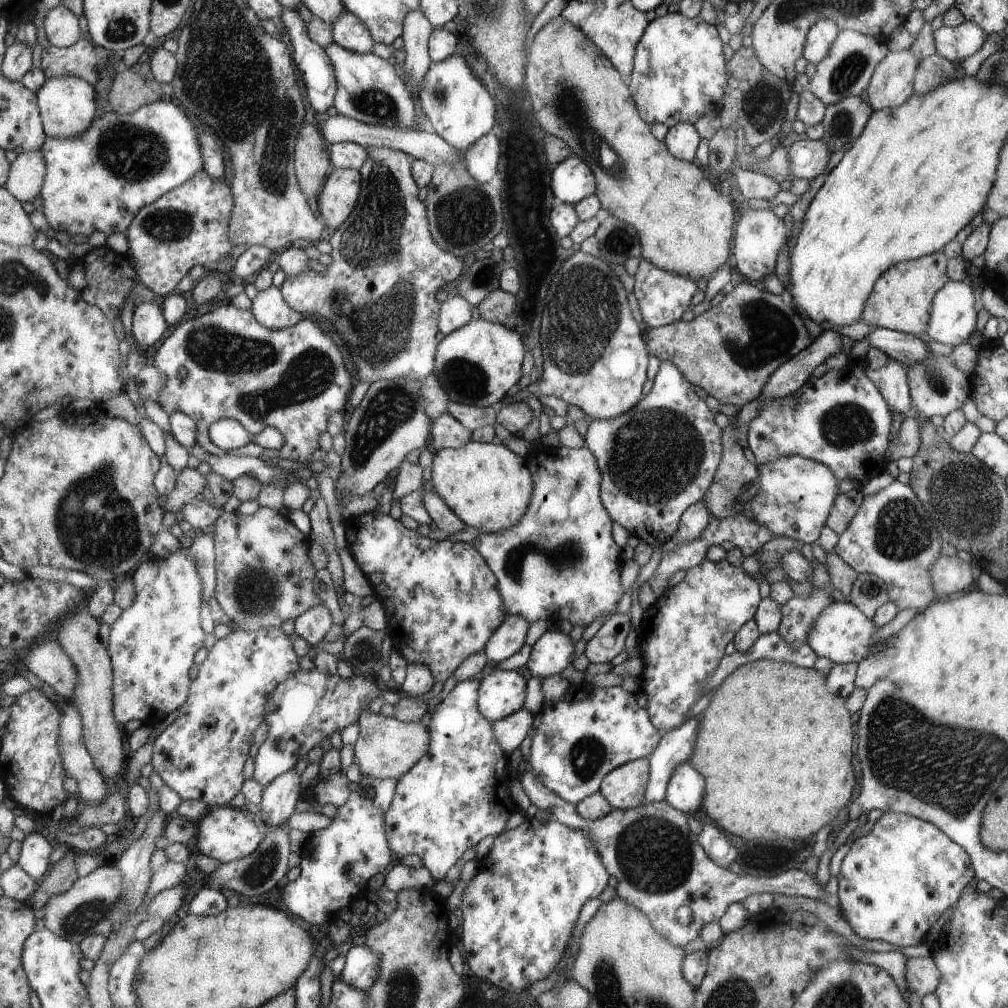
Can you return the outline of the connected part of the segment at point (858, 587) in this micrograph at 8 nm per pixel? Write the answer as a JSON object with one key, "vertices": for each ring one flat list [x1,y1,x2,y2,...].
{"vertices":[[859,573,853,582,847,600,855,608,861,610,867,618,870,618,877,608,888,601,888,589,877,576]]}

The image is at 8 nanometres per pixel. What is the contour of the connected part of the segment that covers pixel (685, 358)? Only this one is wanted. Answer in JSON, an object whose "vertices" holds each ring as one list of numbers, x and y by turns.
{"vertices":[[747,280,734,288,728,287,719,304,709,306,707,311,695,316,691,322,679,319,664,326,647,328,644,335,647,336,647,352,651,352,651,356,655,356,659,362,671,362,690,384,699,386,720,404,732,405,738,410,761,394,769,377,780,366,813,342,784,295,759,290]]}

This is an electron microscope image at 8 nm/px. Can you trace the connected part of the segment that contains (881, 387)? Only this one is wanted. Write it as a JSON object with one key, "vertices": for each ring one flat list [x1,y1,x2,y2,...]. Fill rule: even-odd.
{"vertices":[[890,359,888,364,878,370,865,368,864,374,874,382,891,412,909,416,912,405,904,365]]}

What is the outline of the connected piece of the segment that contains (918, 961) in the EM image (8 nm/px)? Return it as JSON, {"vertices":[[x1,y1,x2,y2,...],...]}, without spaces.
{"vertices":[[929,956,927,958,906,958,904,980,909,992,915,992,919,998,931,994,938,988,941,974,938,966]]}

